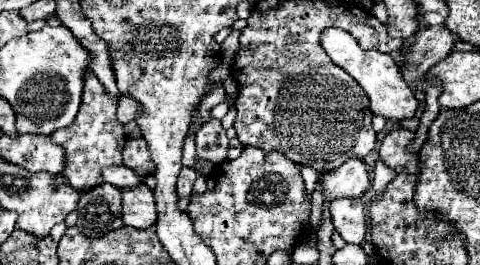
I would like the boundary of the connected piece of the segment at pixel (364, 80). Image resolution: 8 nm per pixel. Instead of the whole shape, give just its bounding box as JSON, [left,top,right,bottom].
[321,29,417,123]

